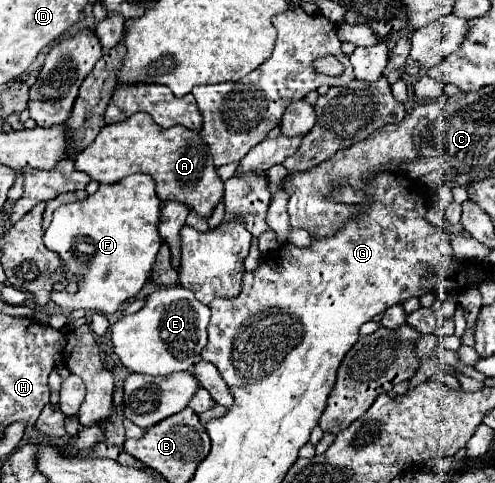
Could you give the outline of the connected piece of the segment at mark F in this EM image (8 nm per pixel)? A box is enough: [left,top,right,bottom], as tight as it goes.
[45,174,161,324]

